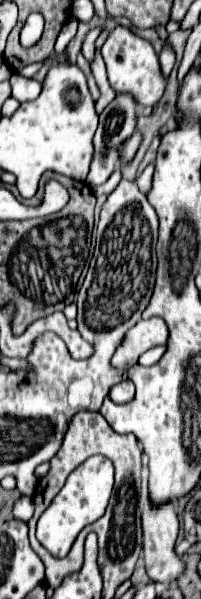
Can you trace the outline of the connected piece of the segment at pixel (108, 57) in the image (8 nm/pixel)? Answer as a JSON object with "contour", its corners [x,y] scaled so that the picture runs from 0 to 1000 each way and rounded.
{"contour":[[[582,43],[552,50],[522,73],[502,77],[502,90],[532,107],[542,140],[572,154],[642,154],[682,160],[682,170],[701,177],[771,177],[801,167],[801,160],[821,157],[831,127],[811,127],[791,110],[791,93],[731,67],[692,63],[682,57],[662,57],[612,43]]]}

